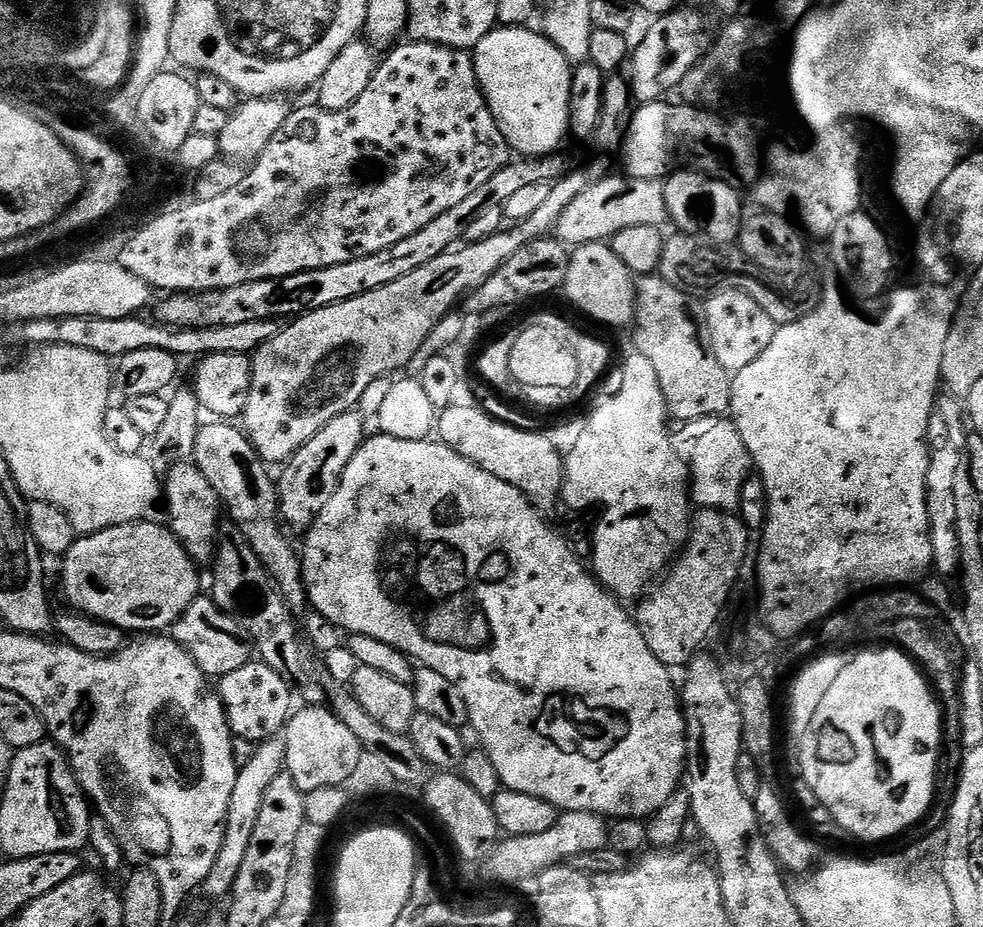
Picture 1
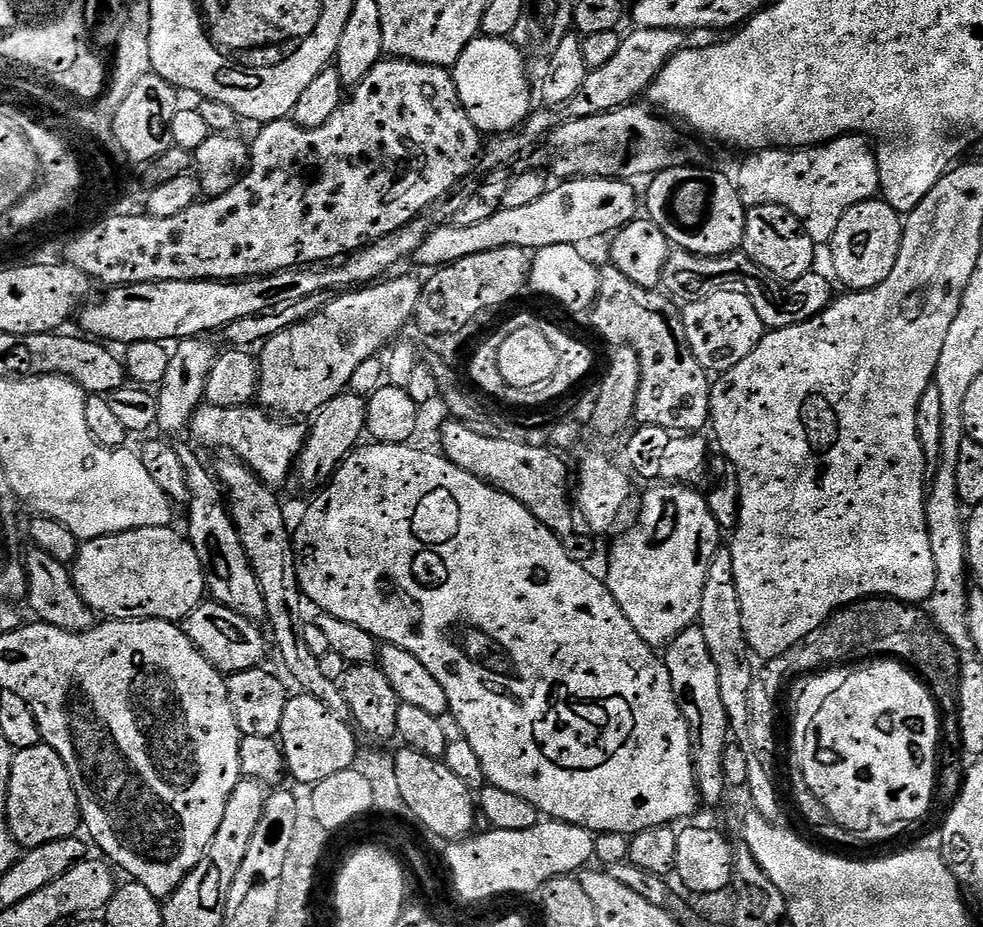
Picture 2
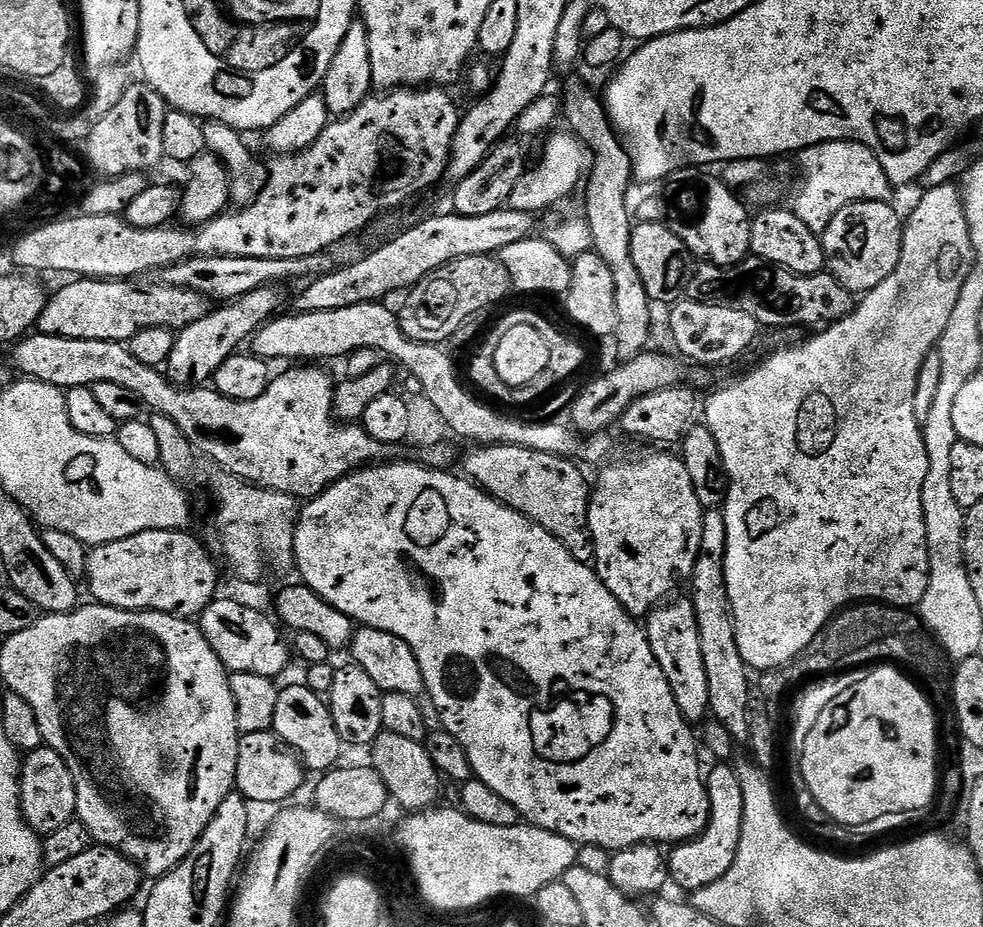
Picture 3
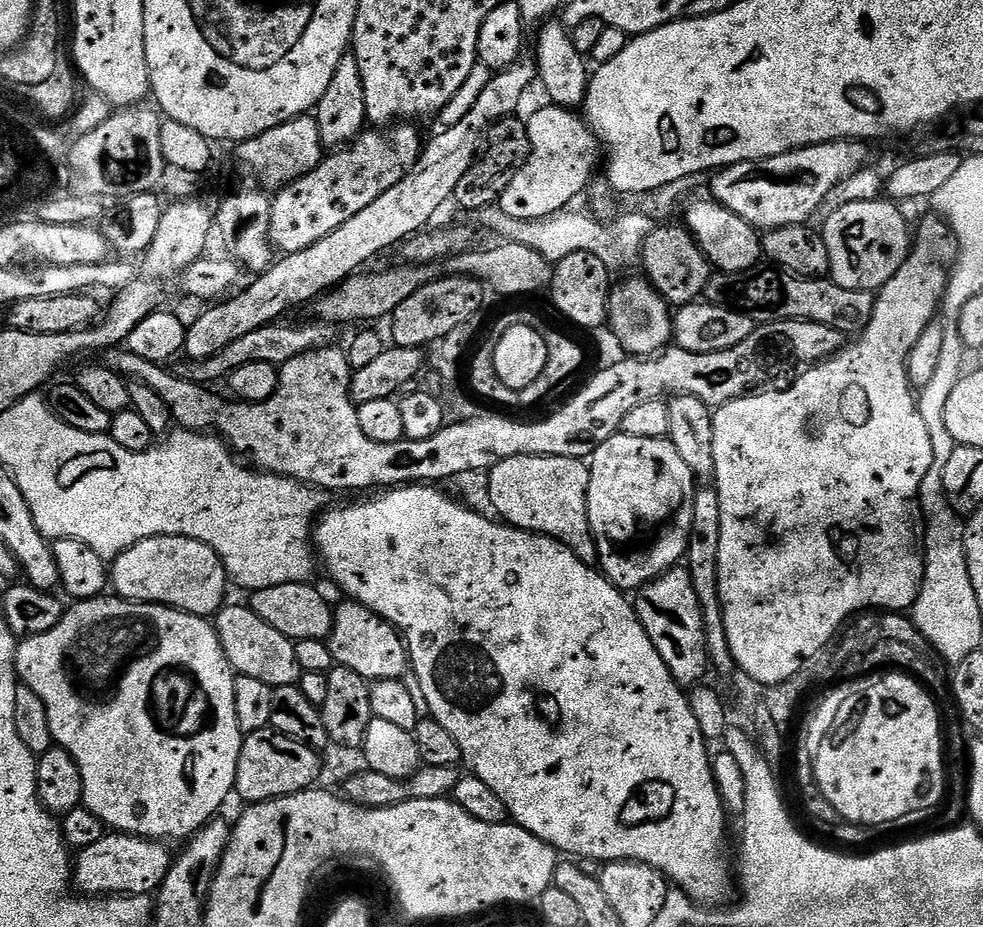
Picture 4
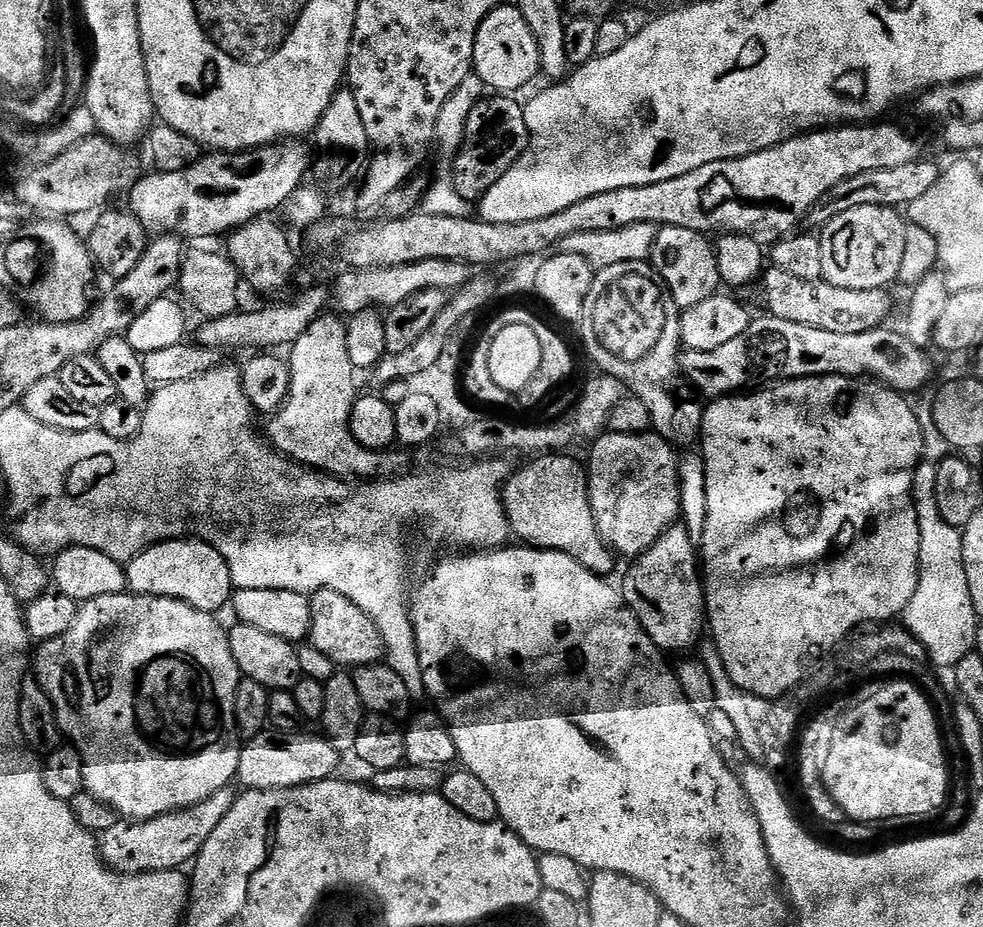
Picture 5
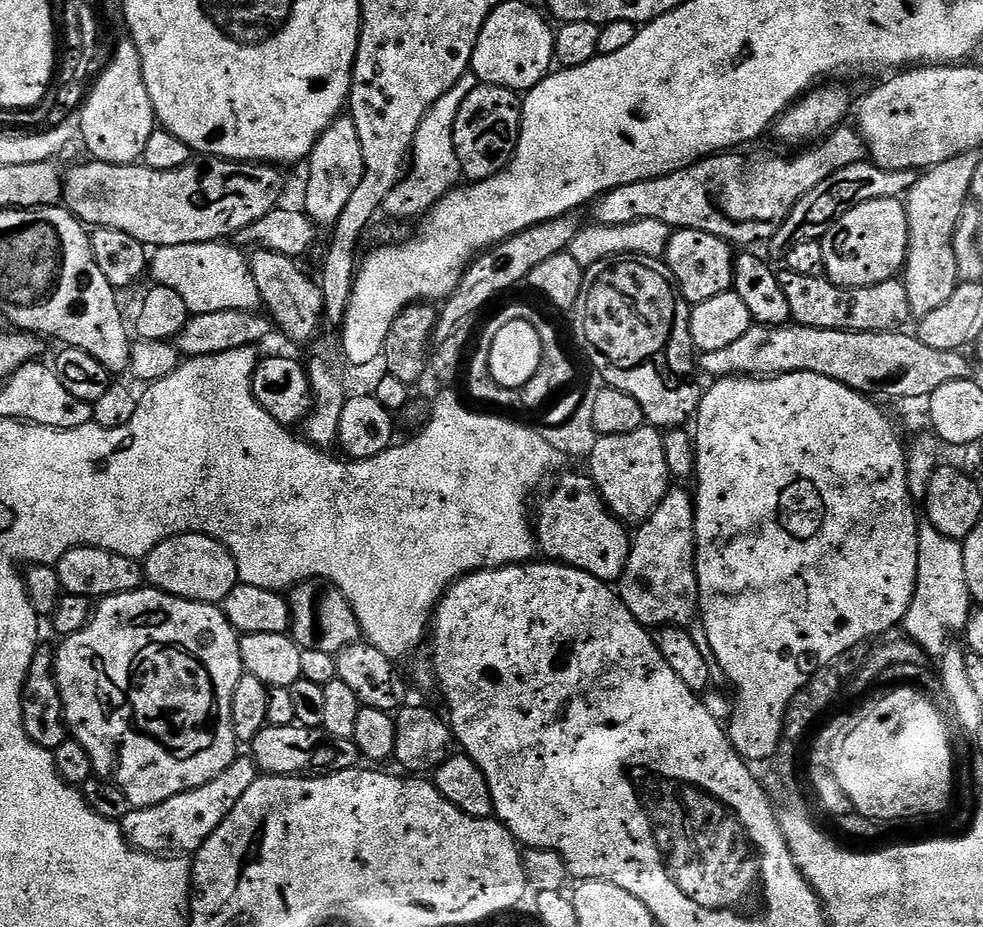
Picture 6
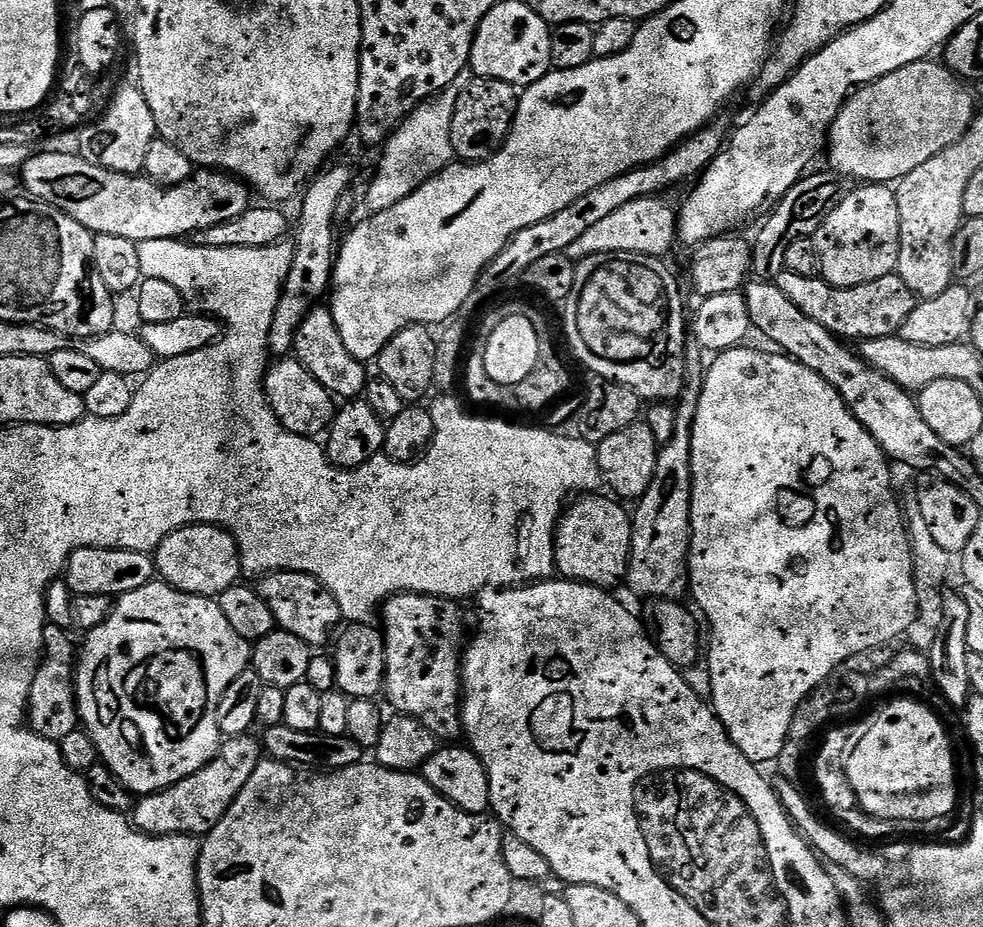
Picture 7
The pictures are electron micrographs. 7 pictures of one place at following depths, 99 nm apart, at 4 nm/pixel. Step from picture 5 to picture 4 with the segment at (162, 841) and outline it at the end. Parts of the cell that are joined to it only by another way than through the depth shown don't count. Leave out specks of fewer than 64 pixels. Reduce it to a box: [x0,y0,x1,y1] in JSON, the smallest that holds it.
[74,831,174,898]

